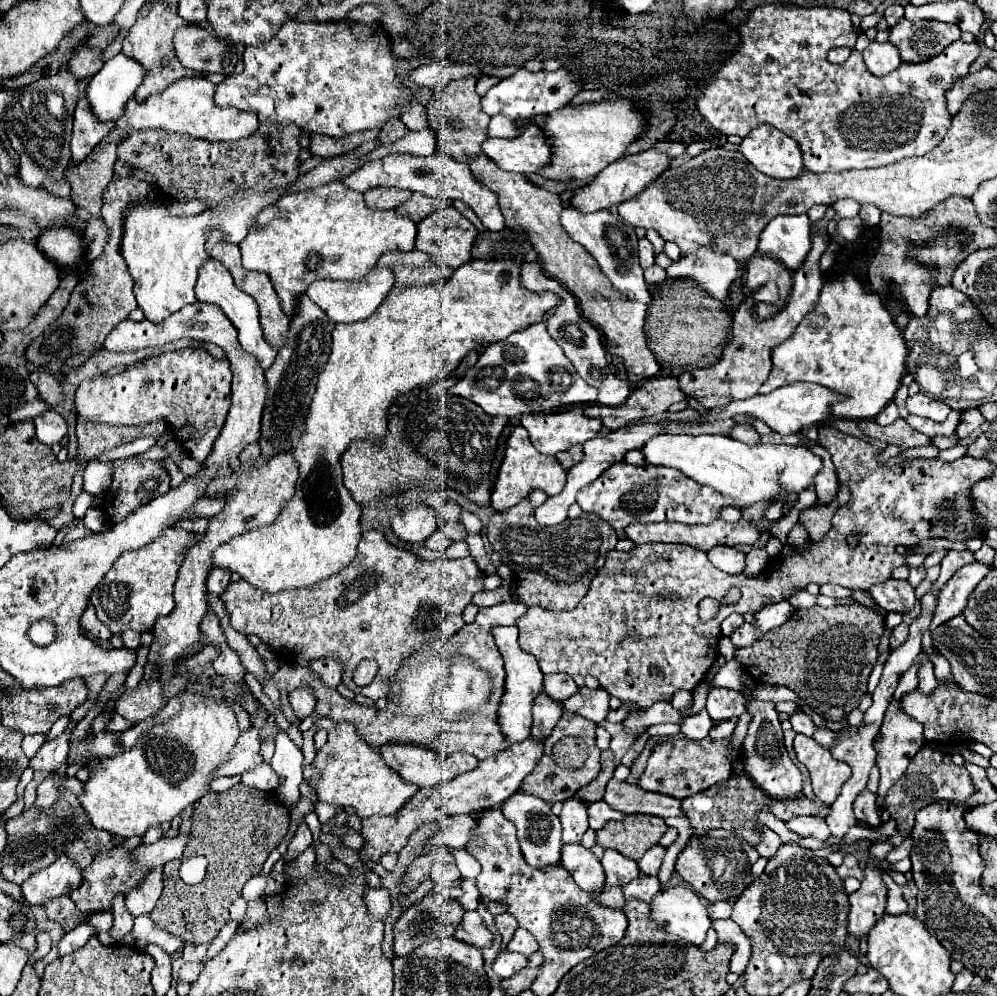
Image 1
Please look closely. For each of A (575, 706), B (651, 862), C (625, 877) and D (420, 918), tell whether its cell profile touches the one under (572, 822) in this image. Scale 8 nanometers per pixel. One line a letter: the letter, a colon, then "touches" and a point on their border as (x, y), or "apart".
A: apart
B: apart
C: apart
D: apart

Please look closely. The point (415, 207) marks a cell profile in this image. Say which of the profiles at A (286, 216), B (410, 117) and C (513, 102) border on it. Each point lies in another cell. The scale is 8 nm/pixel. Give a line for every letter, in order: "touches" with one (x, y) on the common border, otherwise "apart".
A: touches (405, 215)
B: apart
C: apart

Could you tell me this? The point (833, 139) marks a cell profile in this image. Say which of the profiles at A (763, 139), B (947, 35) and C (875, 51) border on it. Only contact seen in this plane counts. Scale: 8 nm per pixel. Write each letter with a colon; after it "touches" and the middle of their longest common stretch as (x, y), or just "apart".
A: touches (786, 135)
B: touches (931, 57)
C: touches (872, 73)

